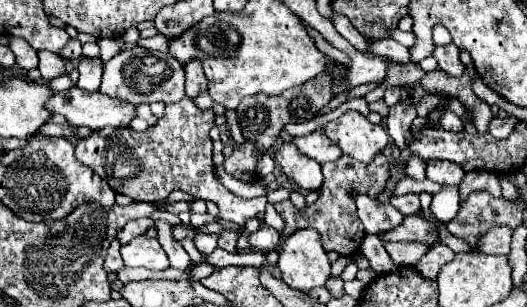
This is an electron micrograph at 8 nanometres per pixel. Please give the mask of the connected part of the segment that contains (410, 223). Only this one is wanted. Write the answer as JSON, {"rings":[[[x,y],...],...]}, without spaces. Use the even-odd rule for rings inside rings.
{"rings":[[[423,192],[421,196],[421,214],[411,214],[405,216],[403,224],[399,228],[393,228],[391,232],[383,234],[383,240],[387,242],[425,242],[425,244],[435,244],[439,240],[437,226],[441,226],[441,220],[435,218],[431,212],[431,194]]]}

